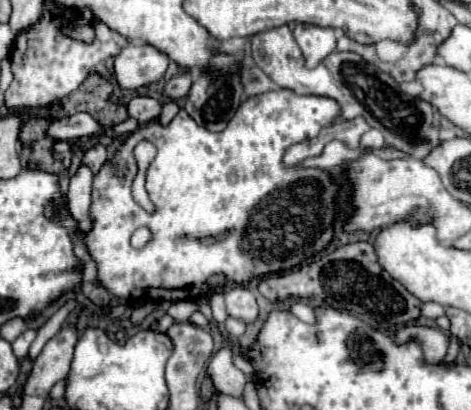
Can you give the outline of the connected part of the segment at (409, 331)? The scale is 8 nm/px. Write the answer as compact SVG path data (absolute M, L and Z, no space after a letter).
M409 324L395 334L395 344L405 344L407 340L415 340L421 344L423 358L427 364L439 364L449 346L449 336L445 332L421 324Z

